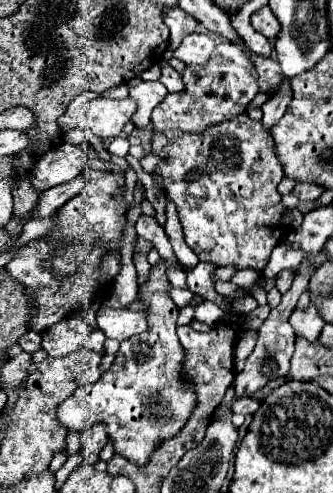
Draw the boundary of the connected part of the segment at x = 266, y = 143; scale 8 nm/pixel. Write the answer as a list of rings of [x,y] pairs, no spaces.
[[[243,113],[231,121],[207,129],[203,135],[181,131],[153,133],[153,153],[163,159],[155,171],[163,177],[163,191],[177,205],[185,241],[197,257],[201,261],[213,261],[219,267],[235,265],[237,269],[263,269],[273,247],[289,233],[289,227],[281,219],[285,207],[275,189],[285,175],[273,149],[273,137],[263,131],[263,125]]]

